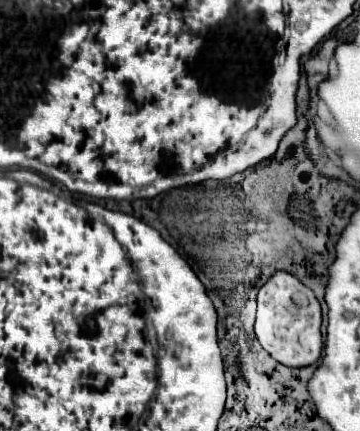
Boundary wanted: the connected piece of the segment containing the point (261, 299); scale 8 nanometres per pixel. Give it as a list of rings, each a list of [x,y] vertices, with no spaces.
[[[276,272],[262,284],[256,302],[258,302],[258,314],[254,328],[262,348],[274,360],[290,368],[302,368],[314,364],[322,352],[322,336],[320,336],[322,308],[314,292],[308,286],[304,286],[296,276],[288,272]]]

